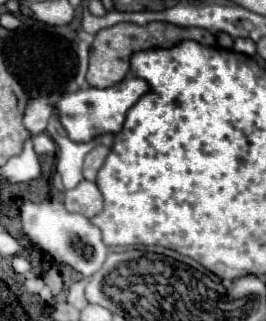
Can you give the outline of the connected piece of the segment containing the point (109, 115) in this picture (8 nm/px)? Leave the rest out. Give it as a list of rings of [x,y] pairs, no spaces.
[[[129,75],[121,83],[107,87],[107,89],[97,89],[97,87],[87,87],[87,89],[77,89],[73,93],[63,93],[57,101],[57,113],[63,129],[67,131],[67,137],[75,143],[87,143],[95,137],[101,137],[105,133],[119,133],[125,123],[127,111],[145,95],[149,93],[149,83],[141,77]]]

